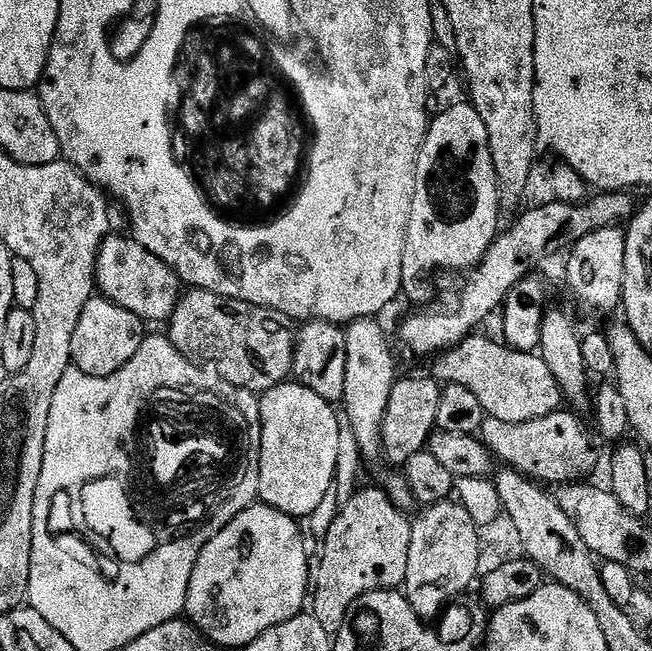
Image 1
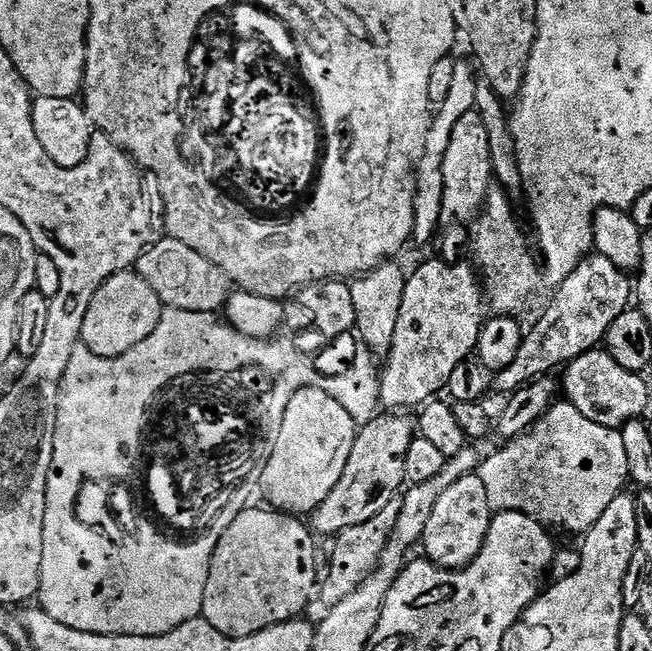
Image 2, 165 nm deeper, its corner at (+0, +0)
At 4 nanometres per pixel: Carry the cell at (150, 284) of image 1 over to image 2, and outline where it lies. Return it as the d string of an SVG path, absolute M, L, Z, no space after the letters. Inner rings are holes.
M171 238L157 239L156 243L151 244L136 259L134 268L142 278L146 278L146 282L150 282L150 286L154 286L154 292L158 294L160 303L169 308L219 313L228 303L230 295L228 275L210 258L186 246L186 242Z

